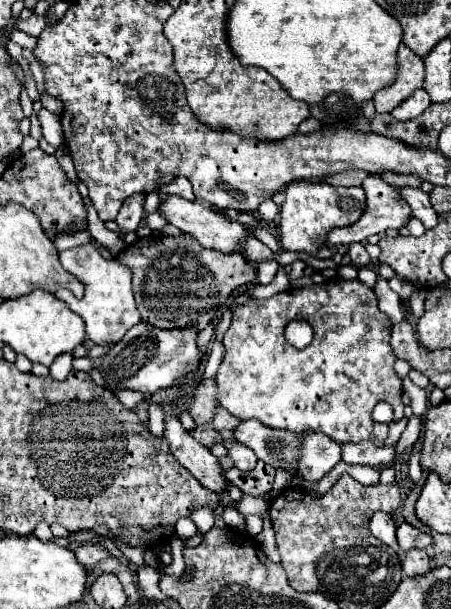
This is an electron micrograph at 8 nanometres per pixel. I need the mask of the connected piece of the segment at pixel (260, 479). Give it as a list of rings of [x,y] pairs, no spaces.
[[[258,461],[254,471],[244,473],[232,467],[226,469],[226,477],[230,477],[230,481],[236,483],[248,495],[266,495],[274,483],[274,467],[264,461]]]

